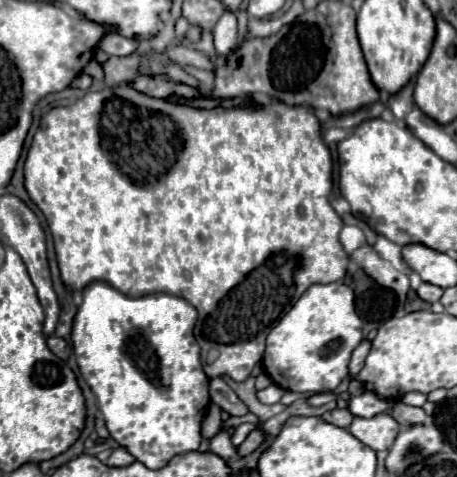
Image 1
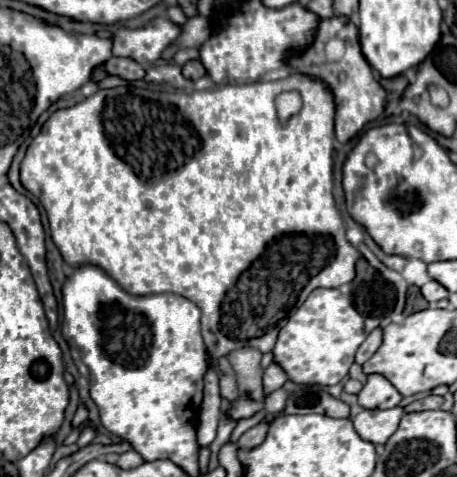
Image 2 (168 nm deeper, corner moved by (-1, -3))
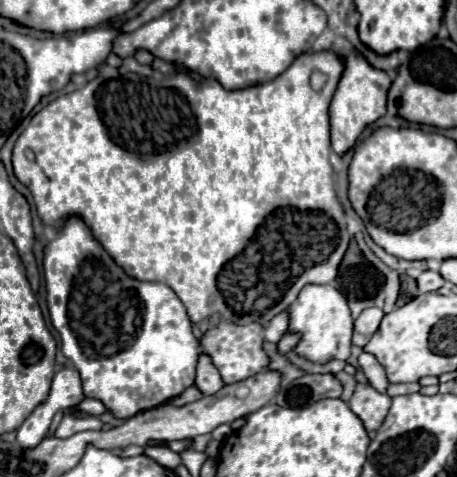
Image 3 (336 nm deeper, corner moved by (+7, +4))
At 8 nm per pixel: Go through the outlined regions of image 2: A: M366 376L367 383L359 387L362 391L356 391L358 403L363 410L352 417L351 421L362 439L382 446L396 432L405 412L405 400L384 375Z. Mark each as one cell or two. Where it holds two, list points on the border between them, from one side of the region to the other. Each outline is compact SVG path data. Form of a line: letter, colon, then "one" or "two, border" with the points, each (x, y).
A: two, border (402, 405), (390, 408), (363, 409)

